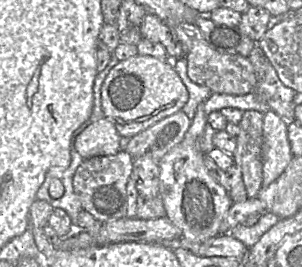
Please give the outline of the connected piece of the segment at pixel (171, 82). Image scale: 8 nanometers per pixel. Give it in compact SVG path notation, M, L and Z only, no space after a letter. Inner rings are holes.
M136 55L118 62L101 87L101 108L104 117L115 125L122 138L132 138L185 106L189 93L172 66L172 60L159 60L150 55Z

